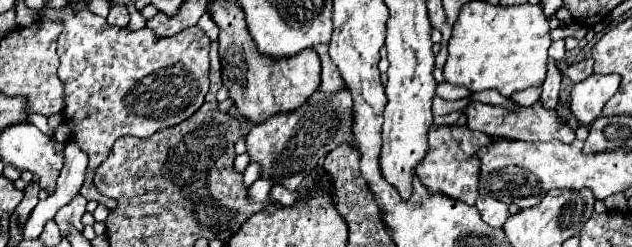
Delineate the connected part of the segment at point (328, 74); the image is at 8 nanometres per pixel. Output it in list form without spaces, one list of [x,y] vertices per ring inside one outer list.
[[[319,43],[315,47],[315,51],[319,53],[321,57],[321,63],[323,63],[323,73],[321,73],[321,89],[325,89],[327,93],[335,93],[337,89],[343,89],[345,83],[343,83],[343,77],[337,69],[337,65],[331,61],[329,53],[327,53],[327,43]]]

